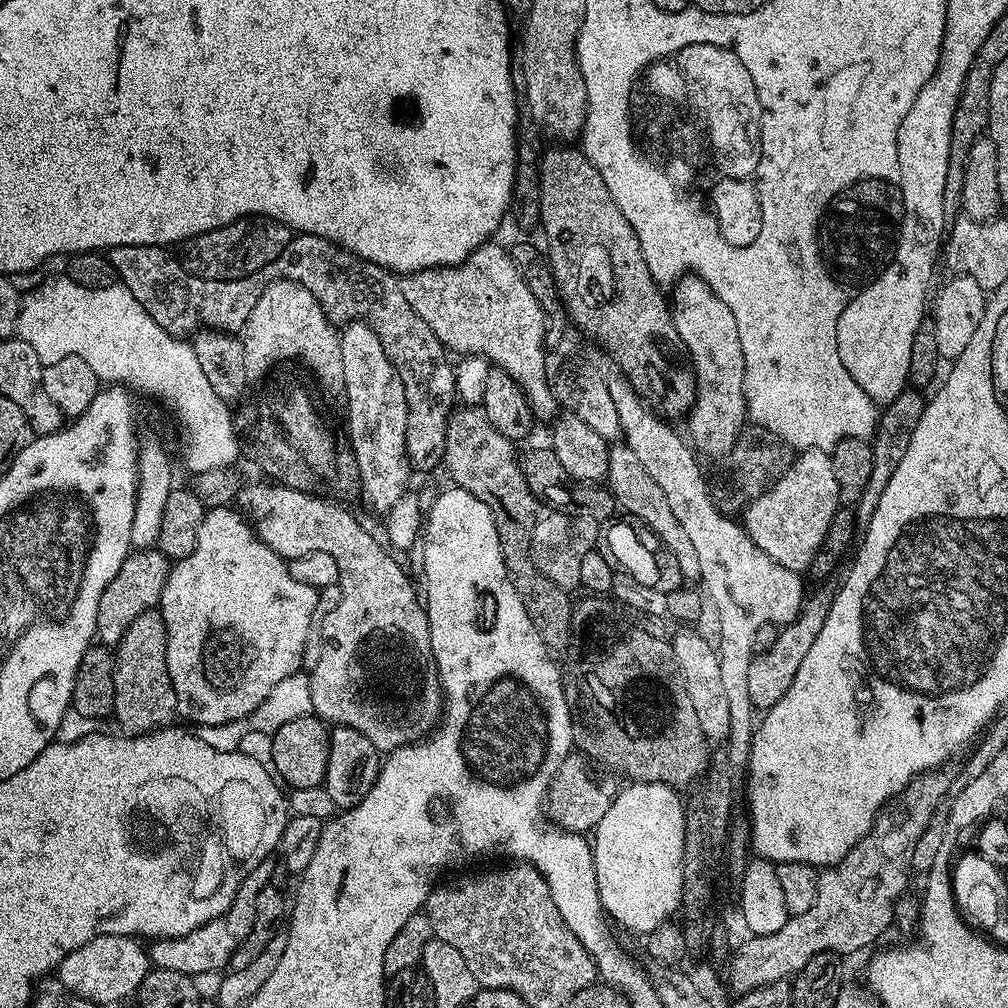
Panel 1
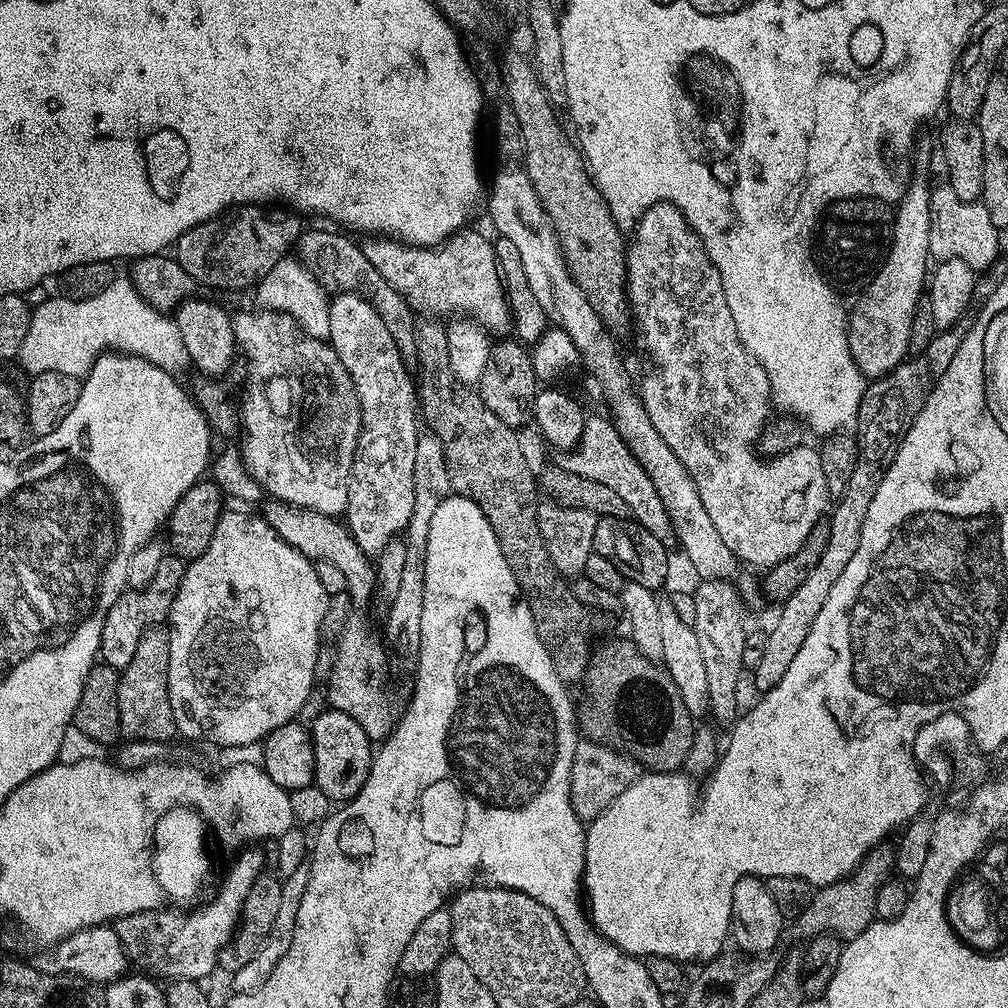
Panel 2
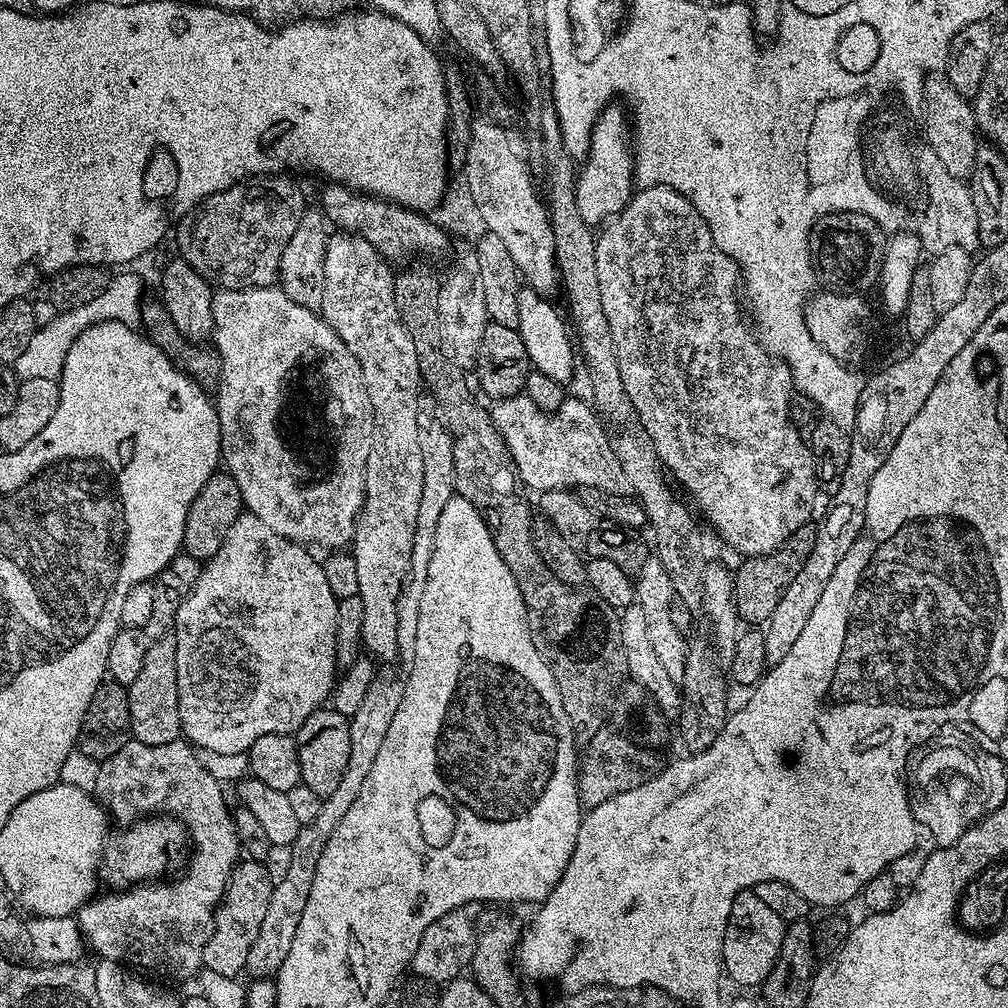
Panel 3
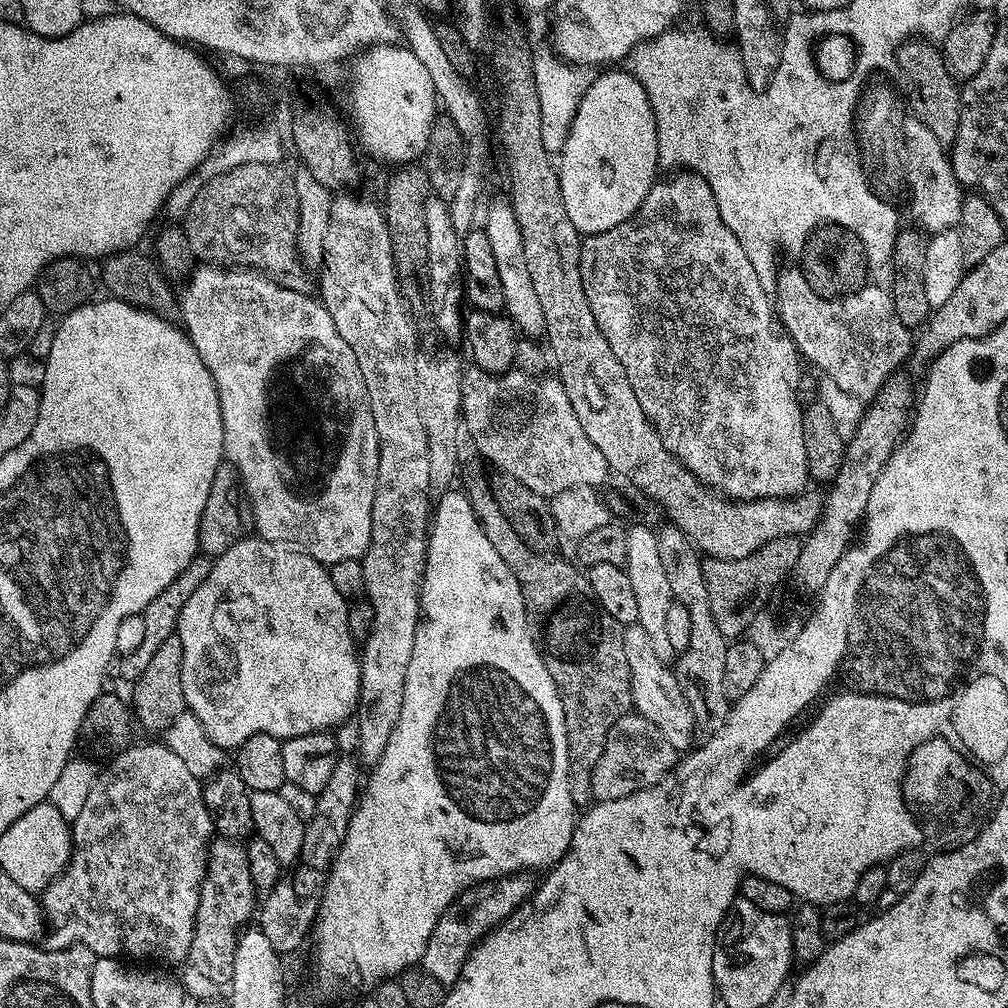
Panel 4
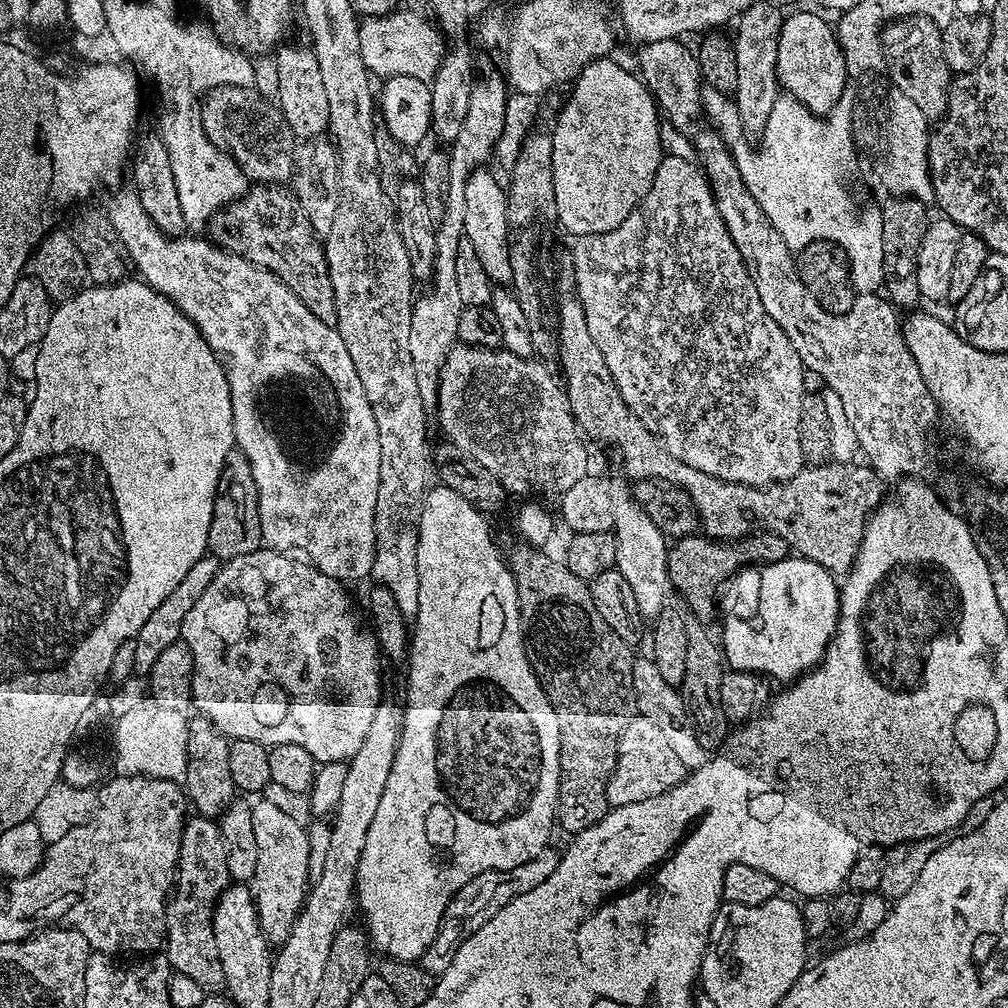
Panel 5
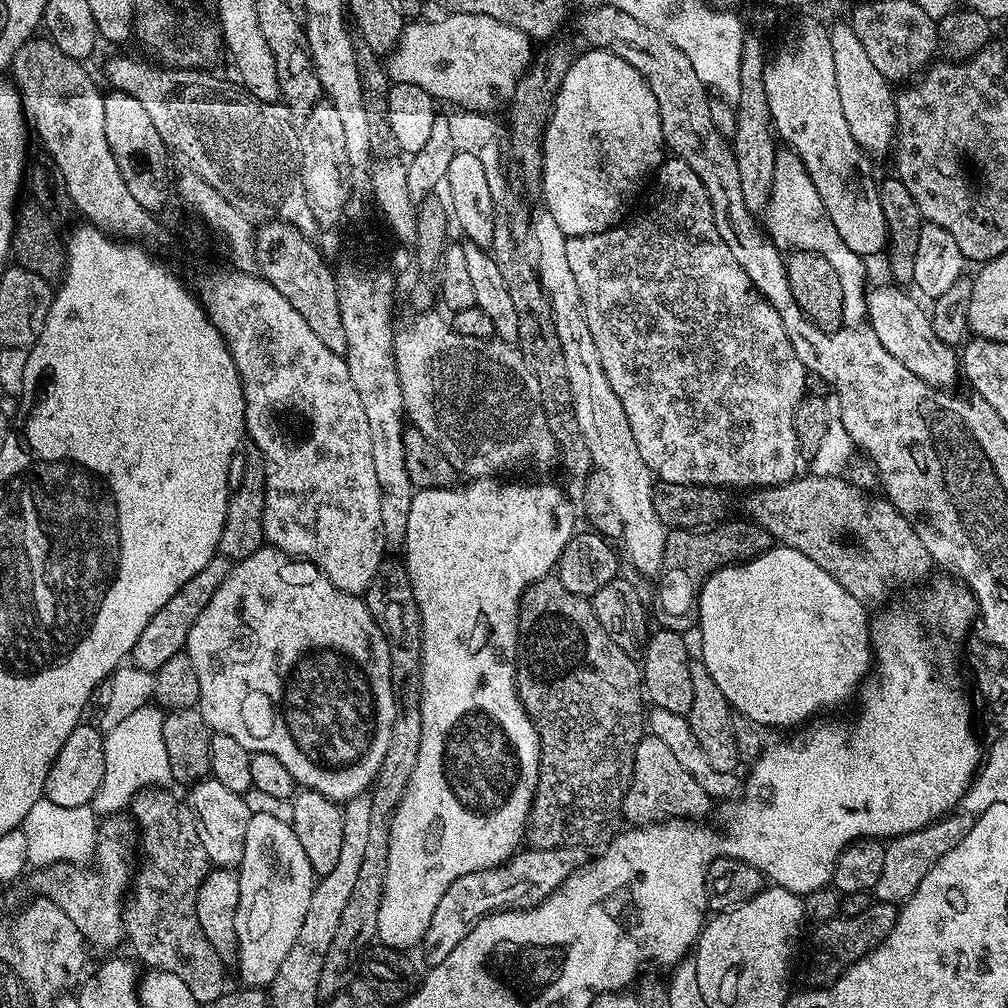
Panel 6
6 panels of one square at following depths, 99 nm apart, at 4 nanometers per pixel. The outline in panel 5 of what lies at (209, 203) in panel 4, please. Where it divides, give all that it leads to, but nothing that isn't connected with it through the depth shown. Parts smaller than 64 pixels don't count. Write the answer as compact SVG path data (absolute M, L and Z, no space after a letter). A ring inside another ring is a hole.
M253 183L239 200L213 216L211 230L211 239L219 247L273 272L308 307L310 314L335 325L334 286L330 286L324 245L310 226L310 218L306 218L298 198L287 187L279 183Z

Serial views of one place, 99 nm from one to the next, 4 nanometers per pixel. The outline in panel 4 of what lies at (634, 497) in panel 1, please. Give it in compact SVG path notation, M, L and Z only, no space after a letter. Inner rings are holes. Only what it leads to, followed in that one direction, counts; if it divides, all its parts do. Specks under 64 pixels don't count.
M472 366L463 373L460 381L460 415L462 428L472 439L472 444L493 464L493 469L518 478L522 486L534 490L540 496L551 498L562 490L570 490L570 486L600 486L610 469L606 458L602 458L598 446L586 438L586 430L574 418L574 406L570 406L570 398L566 398L566 390L559 379L541 379L519 370L502 373L484 372Z

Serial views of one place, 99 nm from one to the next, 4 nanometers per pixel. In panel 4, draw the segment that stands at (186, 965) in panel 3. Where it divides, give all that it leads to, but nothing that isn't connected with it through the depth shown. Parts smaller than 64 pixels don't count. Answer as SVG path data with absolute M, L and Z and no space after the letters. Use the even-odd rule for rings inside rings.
M158 742L158 744L129 743L128 747L123 748L117 756L111 757L105 764L108 765L106 765L105 768L101 767L99 771L97 771L94 786L90 786L90 795L88 795L85 804L82 806L82 810L78 813L78 818L71 821L70 843L72 846L72 854L68 857L68 865L66 865L63 872L61 872L55 880L49 882L47 888L45 888L42 893L42 911L46 917L47 927L50 929L50 936L52 932L51 943L58 948L69 948L72 944L84 944L91 952L95 952L97 957L100 958L128 958L124 956L133 956L136 960L157 960L160 964L183 965L188 959L188 950L194 932L194 922L196 921L196 911L198 910L198 898L200 897L200 883L204 881L204 870L208 867L208 846L214 839L212 819L206 810L206 802L204 801L204 785L200 778L195 777L194 774L190 774L189 768L186 767L185 762L182 762L181 758L178 758L178 755L174 754L164 742Z

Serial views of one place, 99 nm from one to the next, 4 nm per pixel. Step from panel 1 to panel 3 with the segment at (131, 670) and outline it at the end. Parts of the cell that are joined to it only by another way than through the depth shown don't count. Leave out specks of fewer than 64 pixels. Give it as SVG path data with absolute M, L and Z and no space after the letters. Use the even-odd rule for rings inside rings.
M165 634L158 637L146 650L142 658L142 668L138 670L138 678L134 678L134 682L127 685L132 727L131 739L150 746L162 746L166 742L181 739L177 682L176 637Z

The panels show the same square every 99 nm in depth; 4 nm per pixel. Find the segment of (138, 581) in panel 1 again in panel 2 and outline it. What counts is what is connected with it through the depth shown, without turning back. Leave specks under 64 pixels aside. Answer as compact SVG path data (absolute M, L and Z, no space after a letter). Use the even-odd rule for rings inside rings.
M165 554L158 566L158 572L150 583L139 590L125 591L110 606L110 614L106 614L102 626L99 659L117 670L130 666L130 658L134 658L134 649L138 646L138 638L146 634L146 630L163 625L167 621L174 598L178 594L178 586L182 586L182 578L186 562L181 556Z

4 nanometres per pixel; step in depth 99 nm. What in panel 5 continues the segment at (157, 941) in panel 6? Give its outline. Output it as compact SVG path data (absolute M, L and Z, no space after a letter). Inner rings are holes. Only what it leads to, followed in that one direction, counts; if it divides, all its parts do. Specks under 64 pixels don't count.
M199 814L193 817L184 826L180 857L176 863L176 882L168 901L166 955L173 973L186 974L186 978L198 982L206 994L220 994L225 991L224 975L222 961L218 959L218 946L214 946L212 911L218 897L227 890L232 875L226 866L226 846L222 842L219 823Z

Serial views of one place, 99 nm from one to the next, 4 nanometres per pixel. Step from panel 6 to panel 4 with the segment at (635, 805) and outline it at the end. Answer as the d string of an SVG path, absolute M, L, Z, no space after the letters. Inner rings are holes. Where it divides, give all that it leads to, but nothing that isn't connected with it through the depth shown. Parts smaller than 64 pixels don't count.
M629 714L618 718L614 726L610 726L610 734L606 738L606 746L602 750L602 758L592 771L592 800L617 800L626 798L626 794L634 794L640 788L649 788L659 782L667 772L672 771L678 763L678 754L654 722L639 714Z

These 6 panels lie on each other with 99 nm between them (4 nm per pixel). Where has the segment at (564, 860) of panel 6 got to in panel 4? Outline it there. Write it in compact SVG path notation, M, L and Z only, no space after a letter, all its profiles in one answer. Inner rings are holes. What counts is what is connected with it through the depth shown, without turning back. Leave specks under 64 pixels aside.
M531 871L516 872L512 876L499 876L496 880L487 880L468 888L438 918L438 926L434 926L434 934L430 934L430 942L426 942L422 971L430 974L439 984L451 986L460 977L462 966L473 948L507 916L512 915L521 904L531 897L538 887L538 880Z

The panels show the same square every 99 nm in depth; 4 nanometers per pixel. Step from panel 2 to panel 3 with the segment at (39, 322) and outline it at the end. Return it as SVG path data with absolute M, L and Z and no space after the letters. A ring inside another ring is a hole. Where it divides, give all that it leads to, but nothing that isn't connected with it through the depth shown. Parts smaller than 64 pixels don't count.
M132 270L121 271L124 272L121 276L113 275L108 289L102 294L98 294L98 298L94 298L94 302L86 302L86 306L72 308L69 312L57 311L47 324L39 325L34 338L30 338L26 350L22 350L22 355L16 360L14 371L17 377L20 380L29 380L30 378L56 380L60 371L64 369L66 354L70 350L74 338L78 338L78 334L82 334L82 330L100 324L104 320L117 320L120 324L131 326L139 325L142 309L140 280L134 273L128 271Z

